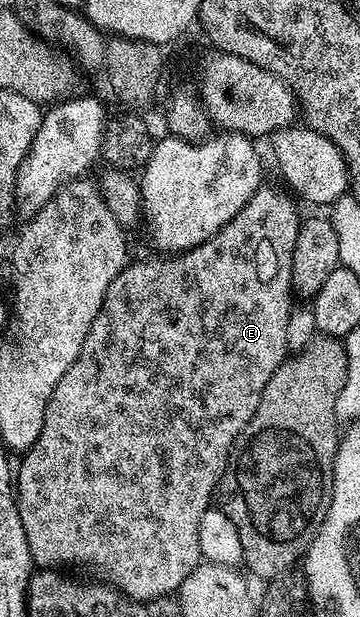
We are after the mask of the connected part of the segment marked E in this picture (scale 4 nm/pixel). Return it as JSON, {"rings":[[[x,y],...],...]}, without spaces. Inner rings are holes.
{"rings":[[[270,183],[264,184],[251,196],[249,203],[245,203],[245,207],[241,207],[241,211],[234,219],[234,228],[243,229],[243,245],[247,248],[247,269],[231,269],[229,262],[222,261],[219,258],[234,255],[235,241],[233,238],[227,237],[228,235],[218,233],[209,239],[205,239],[205,243],[201,243],[184,253],[154,255],[155,257],[147,257],[144,261],[132,260],[123,266],[123,269],[117,275],[117,279],[113,279],[113,283],[109,283],[109,287],[105,291],[105,299],[101,303],[101,311],[97,315],[97,319],[93,319],[93,323],[89,327],[89,335],[85,335],[85,343],[81,343],[81,351],[77,355],[77,359],[73,359],[73,367],[69,367],[69,371],[65,371],[65,375],[61,375],[61,383],[57,383],[57,387],[51,396],[51,401],[47,404],[41,435],[37,435],[37,443],[33,443],[33,447],[22,454],[23,462],[20,465],[18,462],[17,465],[17,496],[19,510],[21,511],[21,524],[25,527],[25,539],[29,539],[29,551],[33,555],[36,566],[54,569],[56,567],[67,567],[63,565],[88,565],[89,568],[96,569],[100,573],[98,576],[106,584],[119,589],[125,596],[132,597],[134,601],[152,601],[158,597],[171,597],[181,587],[181,583],[185,583],[185,579],[190,573],[201,564],[201,543],[199,542],[201,515],[205,515],[205,511],[212,508],[213,498],[216,496],[219,487],[219,480],[222,479],[223,472],[227,469],[227,462],[231,456],[232,449],[235,447],[235,441],[239,438],[239,432],[249,423],[249,419],[253,419],[253,415],[261,403],[261,395],[265,391],[265,383],[269,383],[269,379],[273,379],[273,371],[277,371],[277,367],[281,367],[281,363],[287,360],[289,356],[287,340],[285,339],[285,327],[289,327],[289,315],[293,308],[293,302],[291,302],[291,297],[293,298],[293,290],[291,288],[293,247],[297,247],[297,231],[301,224],[301,216],[299,217],[299,209],[295,206],[297,204],[296,198],[290,192],[280,189],[274,189]]]}

